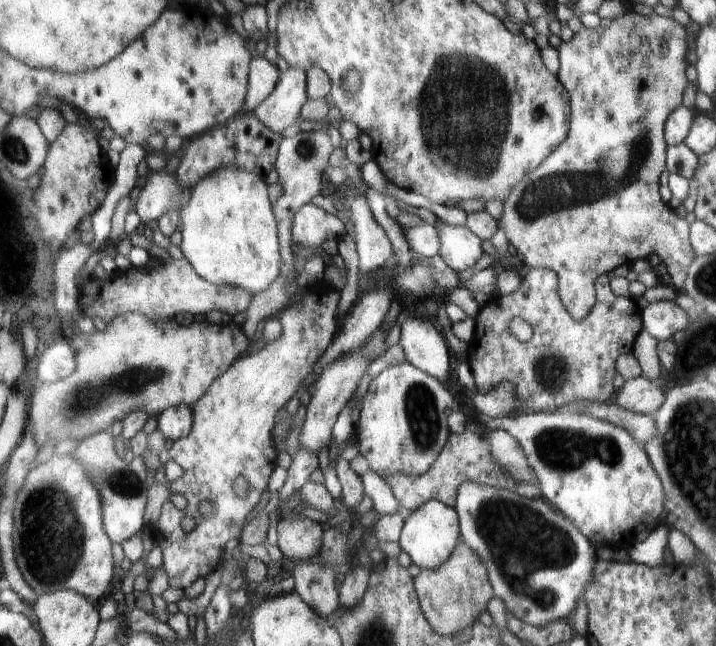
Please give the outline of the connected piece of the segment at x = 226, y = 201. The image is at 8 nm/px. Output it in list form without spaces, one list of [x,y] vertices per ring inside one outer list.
[[[238,167],[220,169],[203,178],[193,189],[191,199],[182,210],[181,248],[184,256],[193,262],[197,271],[217,285],[230,285],[249,290],[252,294],[266,290],[279,277],[281,248],[278,248],[279,230],[266,184],[254,171]]]

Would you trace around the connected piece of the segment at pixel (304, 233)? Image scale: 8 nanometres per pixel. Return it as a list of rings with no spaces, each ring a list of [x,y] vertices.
[[[311,202],[298,209],[293,218],[293,240],[296,250],[306,246],[306,248],[313,248],[318,253],[323,247],[330,247],[347,232],[348,230],[342,220]]]

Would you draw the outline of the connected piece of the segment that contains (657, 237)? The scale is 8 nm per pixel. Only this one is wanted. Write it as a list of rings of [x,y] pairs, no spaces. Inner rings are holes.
[[[628,10],[622,16],[613,18],[608,28],[601,25],[591,29],[582,26],[568,42],[555,42],[560,67],[558,78],[569,94],[571,113],[570,128],[566,140],[558,148],[555,148],[549,158],[538,169],[533,170],[528,177],[522,180],[522,186],[510,193],[510,198],[504,202],[504,210],[501,219],[498,220],[498,227],[505,230],[509,243],[516,248],[520,264],[527,264],[531,267],[542,267],[553,270],[557,274],[559,284],[559,296],[568,309],[569,313],[578,322],[584,321],[597,304],[596,282],[604,272],[610,272],[624,264],[624,256],[630,260],[654,258],[658,254],[666,265],[667,273],[672,277],[673,286],[679,291],[685,284],[689,266],[695,260],[692,252],[692,243],[688,242],[688,222],[684,217],[680,218],[669,203],[662,200],[658,192],[668,175],[666,169],[666,158],[670,158],[670,144],[666,142],[667,119],[673,110],[684,106],[684,91],[690,86],[690,26],[683,26],[674,17],[661,17],[652,13],[641,15],[633,10]]]

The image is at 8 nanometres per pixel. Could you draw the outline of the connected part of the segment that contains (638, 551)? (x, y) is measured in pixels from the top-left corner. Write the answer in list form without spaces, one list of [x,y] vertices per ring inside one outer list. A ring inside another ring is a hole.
[[[666,522],[659,525],[659,529],[654,531],[654,536],[646,538],[646,542],[638,542],[634,550],[630,550],[630,558],[634,562],[642,562],[648,566],[662,566],[666,564],[666,549],[670,548],[669,544],[670,527]]]

